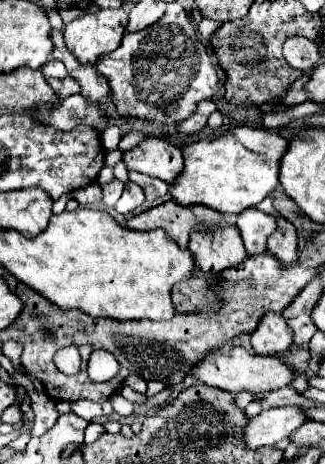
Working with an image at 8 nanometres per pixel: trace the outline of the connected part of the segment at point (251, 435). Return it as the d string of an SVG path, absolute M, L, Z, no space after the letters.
M299 406L265 410L259 416L249 420L249 426L241 436L241 442L249 448L273 446L279 440L287 438L291 432L295 432L305 422L309 422L309 416Z

